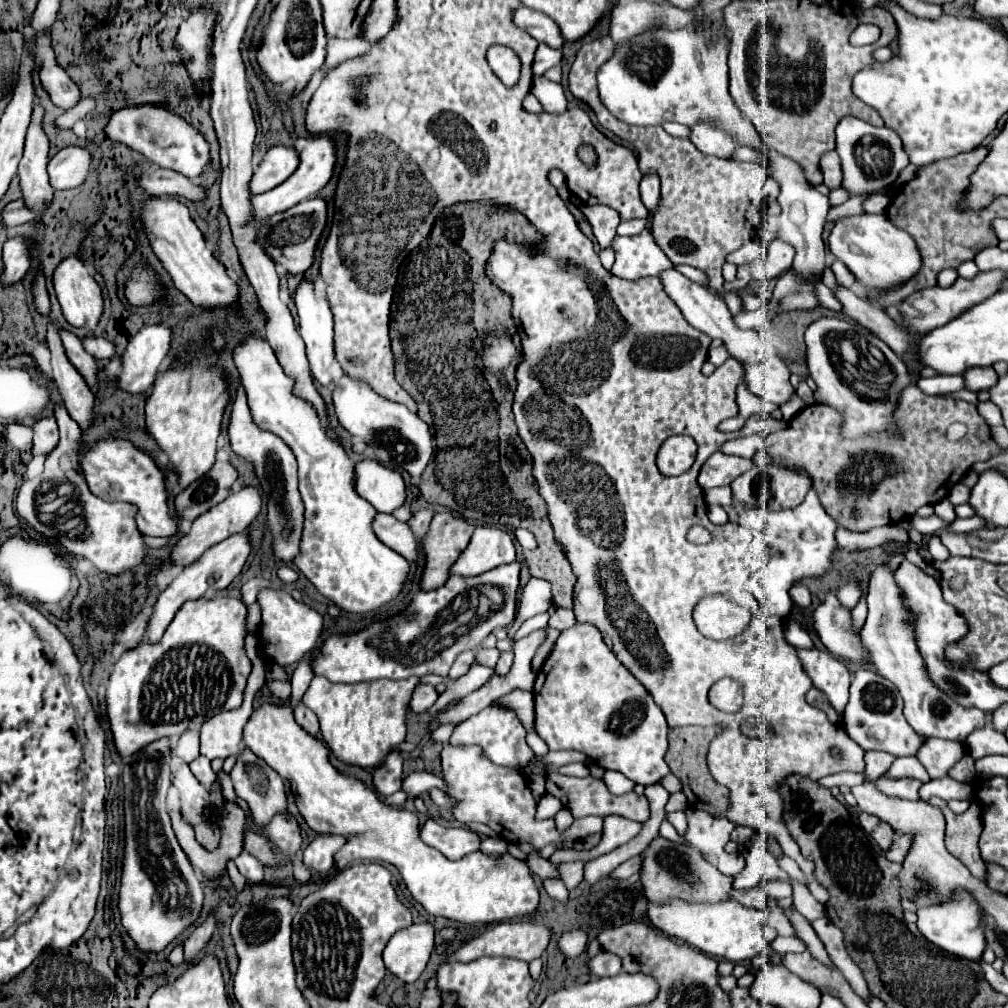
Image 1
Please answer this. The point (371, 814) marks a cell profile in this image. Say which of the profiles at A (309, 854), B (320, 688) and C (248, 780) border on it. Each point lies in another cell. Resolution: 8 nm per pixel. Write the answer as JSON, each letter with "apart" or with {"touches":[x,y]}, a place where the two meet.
{"A":{"touches":[341,845]},"B":{"touches":[325,743]},"C":{"touches":[264,761]}}

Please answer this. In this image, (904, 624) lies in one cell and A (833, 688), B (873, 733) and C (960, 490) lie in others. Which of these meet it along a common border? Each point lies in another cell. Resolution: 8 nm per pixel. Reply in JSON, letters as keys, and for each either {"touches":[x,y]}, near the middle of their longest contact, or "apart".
{"A":"apart","B":{"touches":[901,698]},"C":"apart"}

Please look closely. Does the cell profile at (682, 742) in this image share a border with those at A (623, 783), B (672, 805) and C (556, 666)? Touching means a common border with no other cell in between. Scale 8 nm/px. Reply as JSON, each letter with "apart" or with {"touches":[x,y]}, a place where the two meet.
{"A":"apart","B":{"touches":[686,798]},"C":{"touches":[666,751]}}

